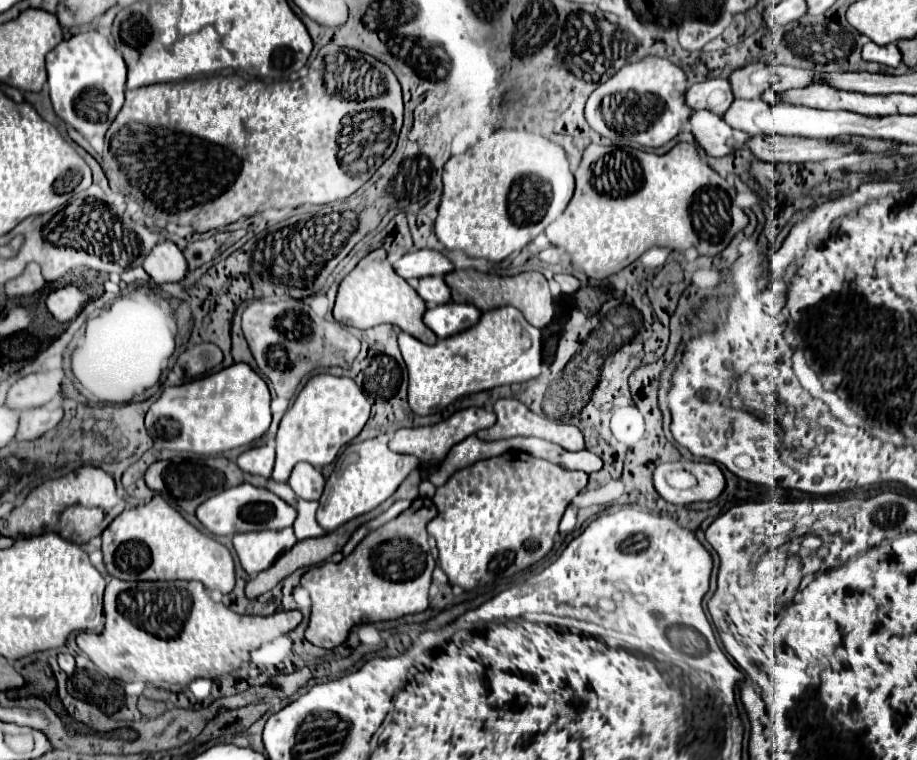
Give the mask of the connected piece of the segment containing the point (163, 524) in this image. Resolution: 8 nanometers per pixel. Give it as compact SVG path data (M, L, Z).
M159 494L143 506L123 510L103 532L103 560L107 572L119 580L199 580L207 590L229 594L235 586L235 568L229 550L217 540L205 536L191 526L177 510L173 510Z

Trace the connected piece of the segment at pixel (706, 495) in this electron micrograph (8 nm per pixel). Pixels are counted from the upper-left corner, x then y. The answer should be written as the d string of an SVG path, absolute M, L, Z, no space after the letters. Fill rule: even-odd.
M675 462L671 470L685 470L697 478L697 484L687 490L675 490L667 484L665 472L655 472L655 488L657 492L671 504L691 504L691 502L707 502L715 500L725 488L725 476L713 462Z

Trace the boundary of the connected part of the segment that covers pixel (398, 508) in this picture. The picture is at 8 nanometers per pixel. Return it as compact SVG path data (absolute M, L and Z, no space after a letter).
M397 500L389 510L385 510L385 512L383 512L383 514L379 514L377 518L373 518L373 520L365 522L363 526L359 526L359 528L353 532L353 536L351 536L351 540L349 540L347 548L345 548L345 554L347 554L349 550L353 550L353 548L363 540L363 536L367 536L369 532L377 530L377 528L379 528L379 526L383 526L385 522L389 522L389 520L397 518L397 516L399 516L401 512L405 512L409 506L411 506L411 502L409 502L409 500Z

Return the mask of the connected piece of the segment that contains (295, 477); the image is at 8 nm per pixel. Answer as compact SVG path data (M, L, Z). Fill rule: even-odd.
M297 464L289 476L289 484L299 498L319 500L323 494L325 478L319 468L309 464Z

